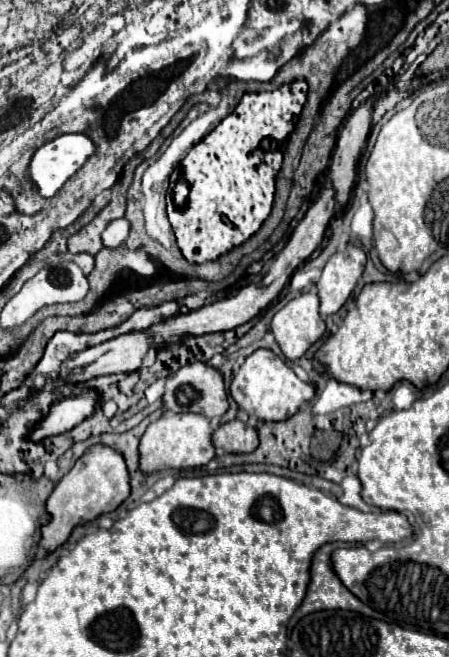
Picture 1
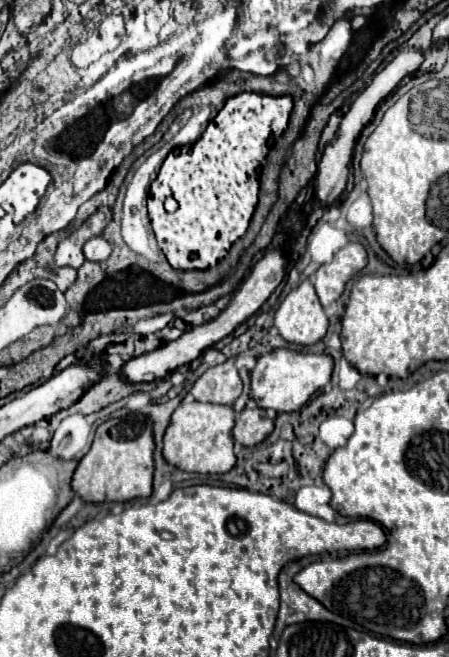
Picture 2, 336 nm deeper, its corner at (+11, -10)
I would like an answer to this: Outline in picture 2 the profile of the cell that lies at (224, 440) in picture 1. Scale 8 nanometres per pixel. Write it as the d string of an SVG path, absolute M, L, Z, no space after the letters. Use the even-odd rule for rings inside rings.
M246 408L236 416L236 428L232 436L242 446L260 444L274 430L274 420L266 414L264 408Z

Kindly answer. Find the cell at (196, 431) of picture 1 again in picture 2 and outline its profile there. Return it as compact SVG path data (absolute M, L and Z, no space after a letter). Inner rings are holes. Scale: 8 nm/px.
M182 402L172 414L168 432L164 434L164 458L184 472L200 474L224 474L234 468L234 428L236 412L228 404L210 404L210 402Z

